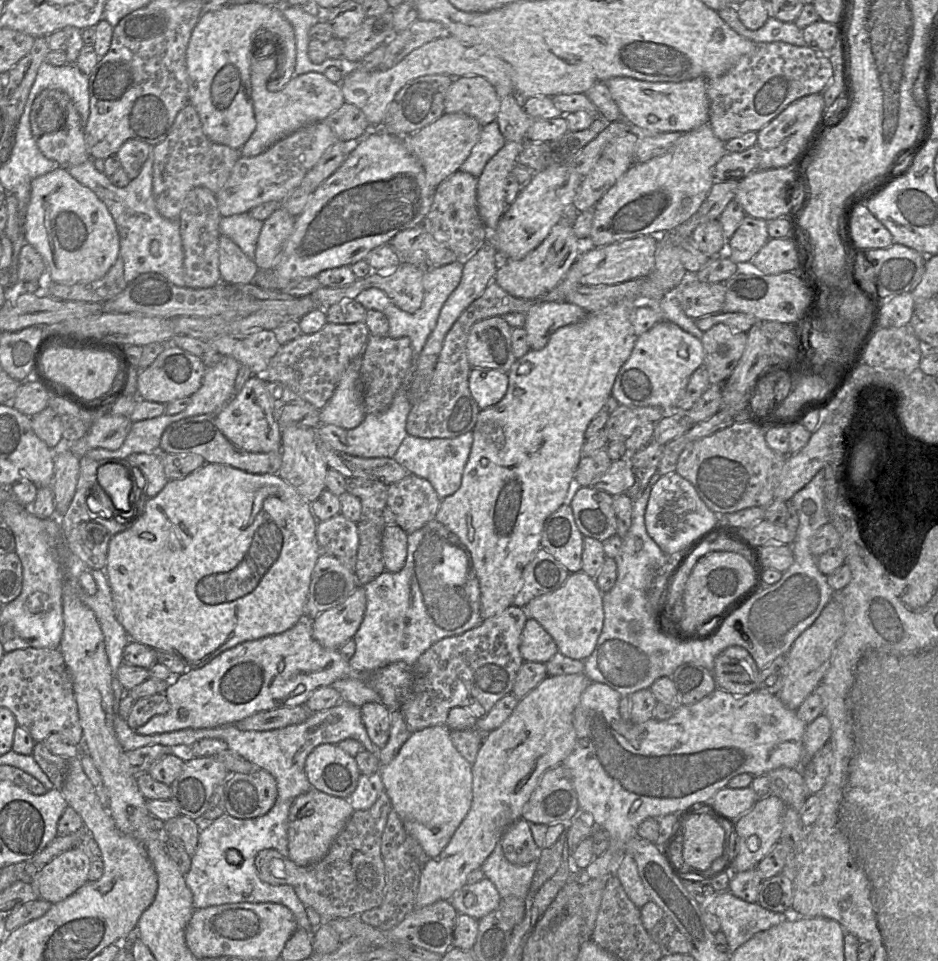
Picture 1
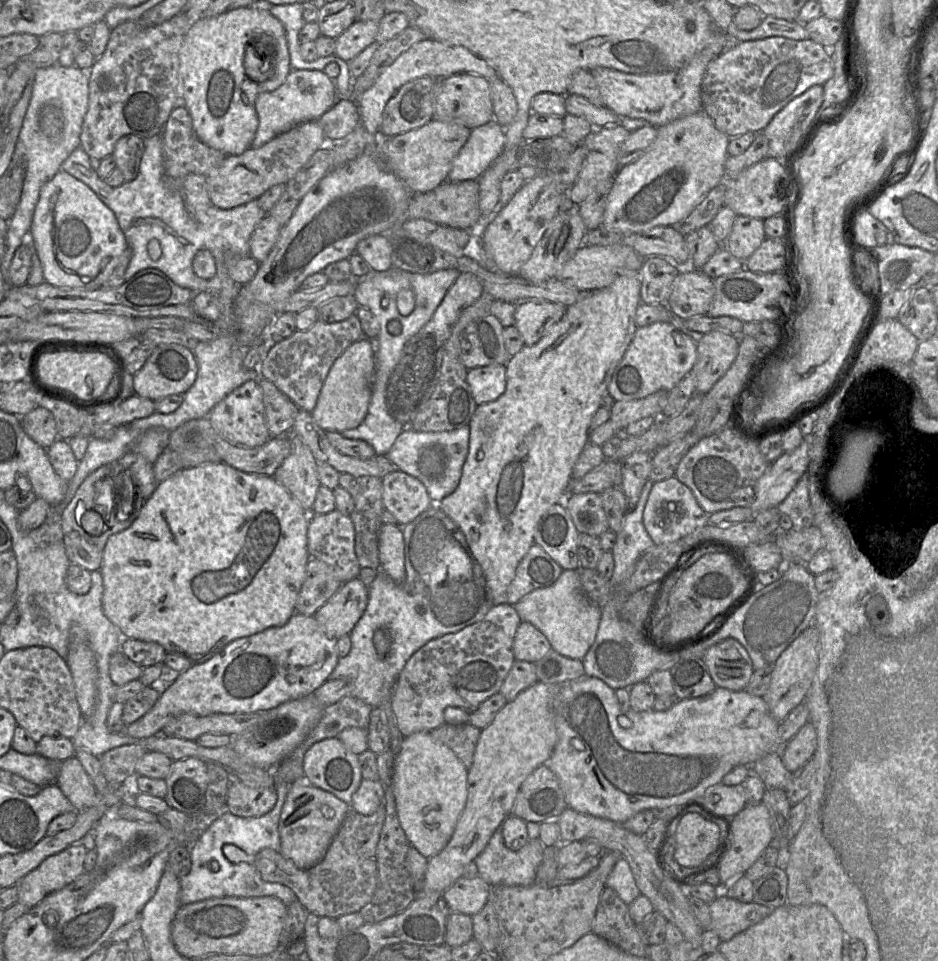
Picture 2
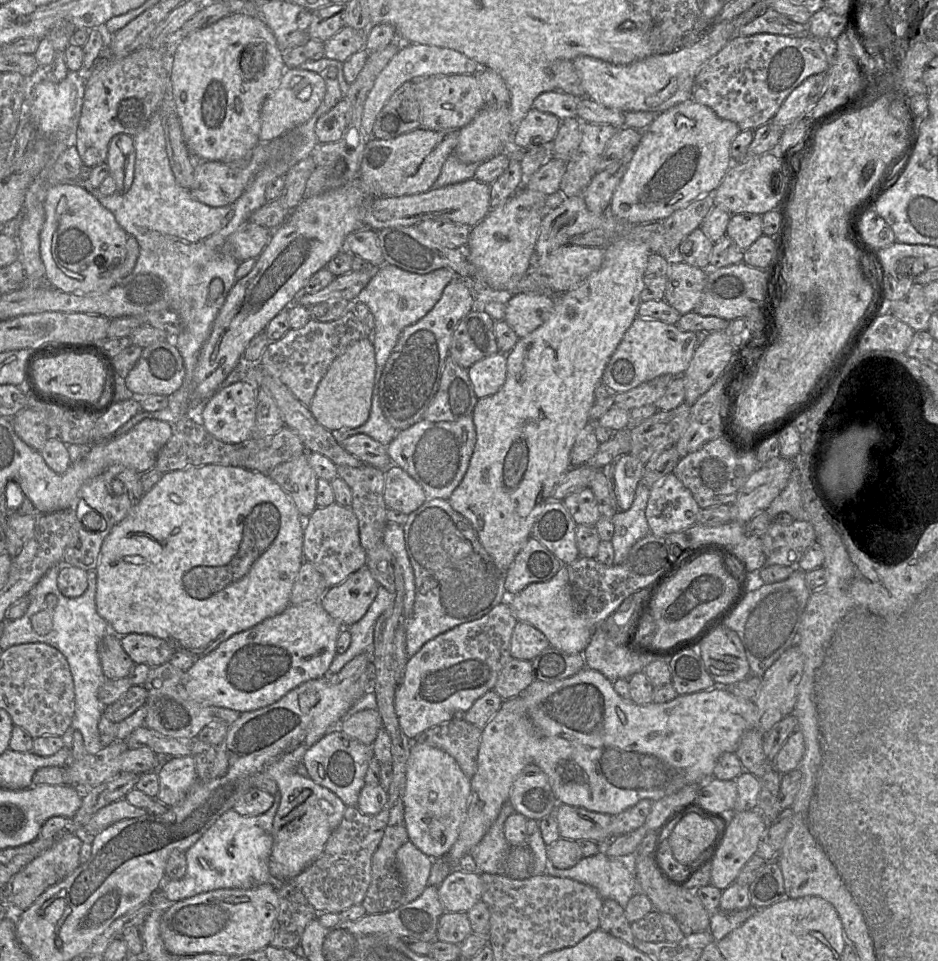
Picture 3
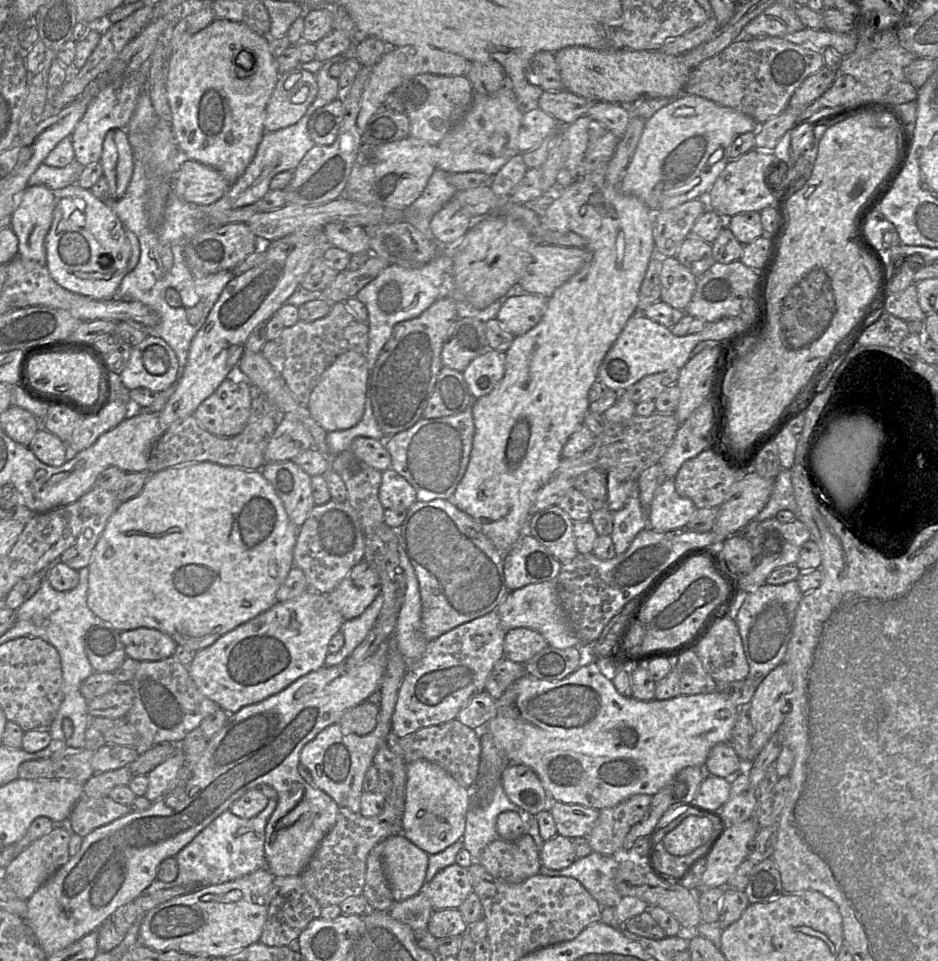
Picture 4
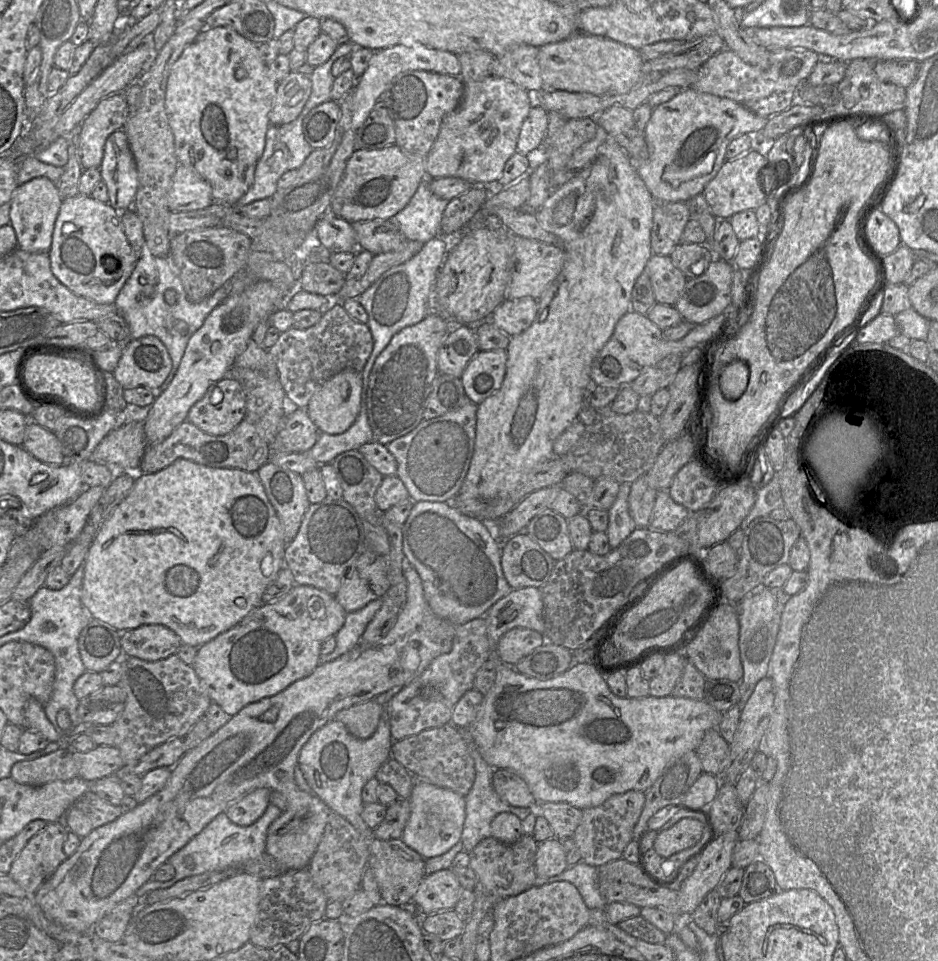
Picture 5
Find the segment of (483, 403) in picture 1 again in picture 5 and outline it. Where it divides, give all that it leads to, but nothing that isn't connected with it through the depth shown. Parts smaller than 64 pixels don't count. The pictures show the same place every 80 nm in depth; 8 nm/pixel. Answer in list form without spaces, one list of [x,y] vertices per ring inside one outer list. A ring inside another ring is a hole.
[[[506,349],[479,351],[467,364],[461,376],[468,398],[480,404],[502,385],[506,374]]]

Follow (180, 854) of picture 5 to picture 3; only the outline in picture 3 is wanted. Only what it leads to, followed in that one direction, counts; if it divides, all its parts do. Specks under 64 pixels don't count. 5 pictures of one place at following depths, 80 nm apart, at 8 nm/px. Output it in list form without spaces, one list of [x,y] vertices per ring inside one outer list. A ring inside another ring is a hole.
[[[278,791],[273,805],[268,811],[258,816],[242,816],[233,809],[225,812],[186,852],[187,871],[178,880],[164,880],[158,892],[170,902],[175,903],[195,895],[216,889],[253,889],[262,884],[271,884],[278,891],[286,881],[273,877],[269,872],[269,862],[273,847],[273,820],[280,805],[281,794]]]

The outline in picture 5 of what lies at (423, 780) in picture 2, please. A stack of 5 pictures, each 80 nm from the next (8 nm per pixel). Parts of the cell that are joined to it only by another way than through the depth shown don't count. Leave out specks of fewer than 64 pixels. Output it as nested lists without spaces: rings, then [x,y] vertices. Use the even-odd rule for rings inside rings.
[[[415,779],[408,800],[411,813],[401,839],[425,860],[443,855],[461,841],[466,816],[465,796],[450,789]]]

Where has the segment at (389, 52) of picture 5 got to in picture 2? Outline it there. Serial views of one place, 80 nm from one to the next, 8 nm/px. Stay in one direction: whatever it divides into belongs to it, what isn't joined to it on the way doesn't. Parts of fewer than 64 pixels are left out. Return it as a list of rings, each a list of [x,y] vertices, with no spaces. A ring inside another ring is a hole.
[[[432,39],[413,44],[385,69],[368,90],[354,98],[360,111],[361,124],[369,134],[379,135],[385,105],[402,85],[424,76],[442,79],[458,74],[479,75],[484,77],[489,84],[499,78],[497,72],[484,59],[463,46],[445,44]]]

